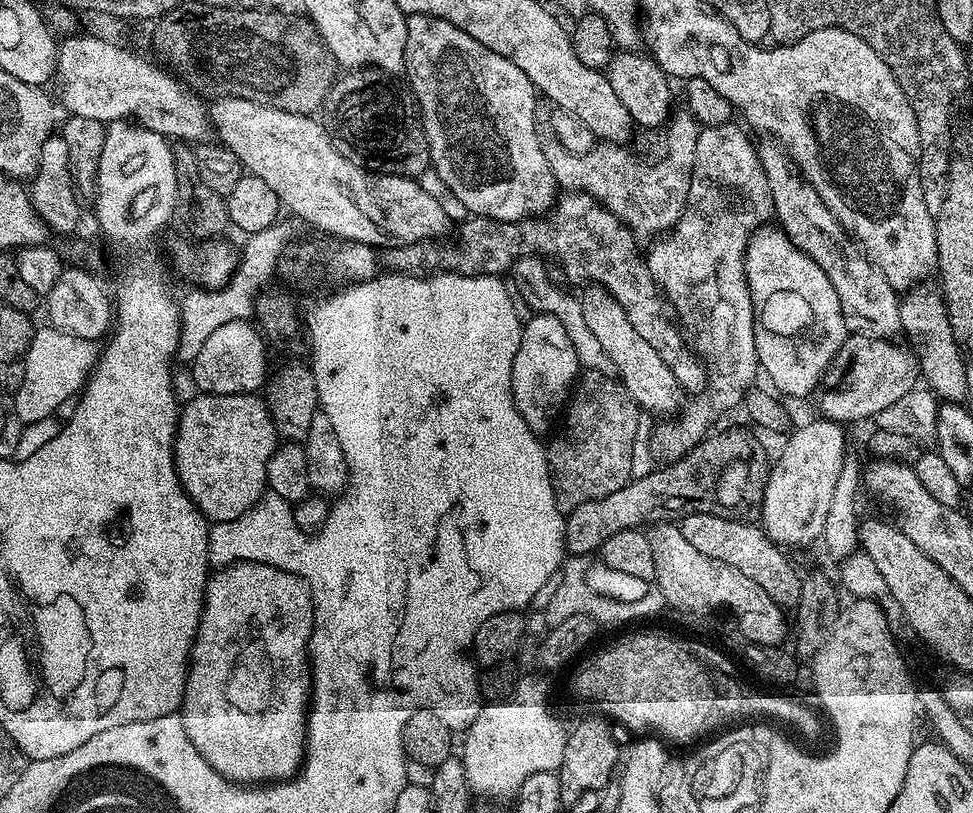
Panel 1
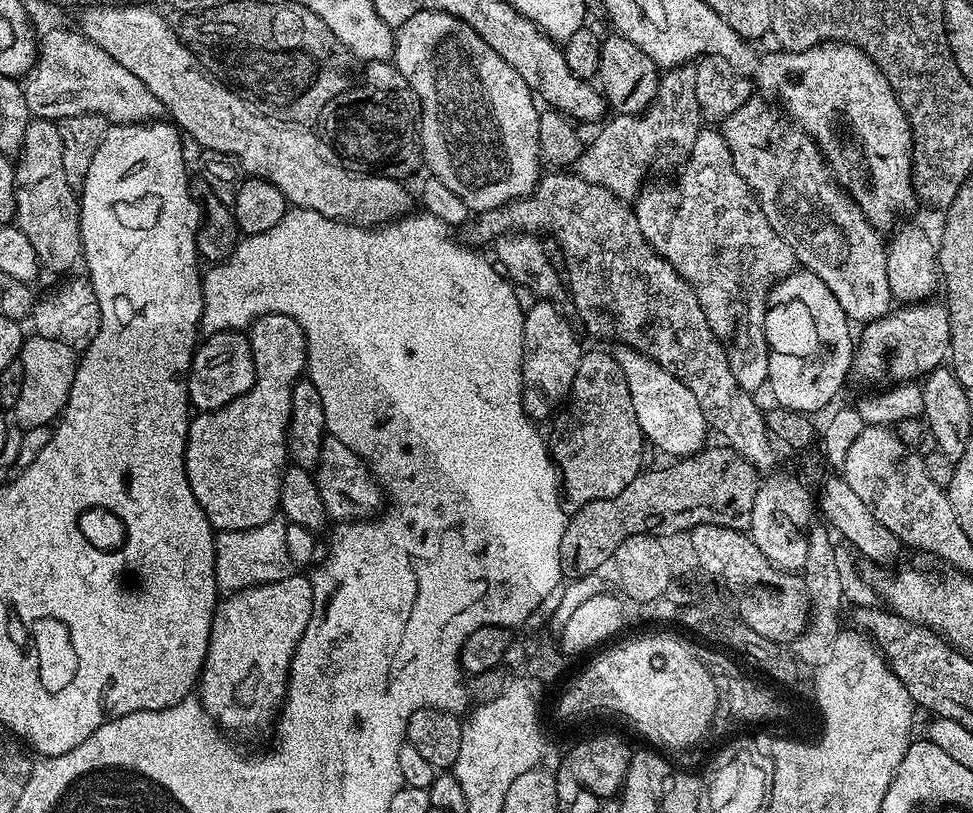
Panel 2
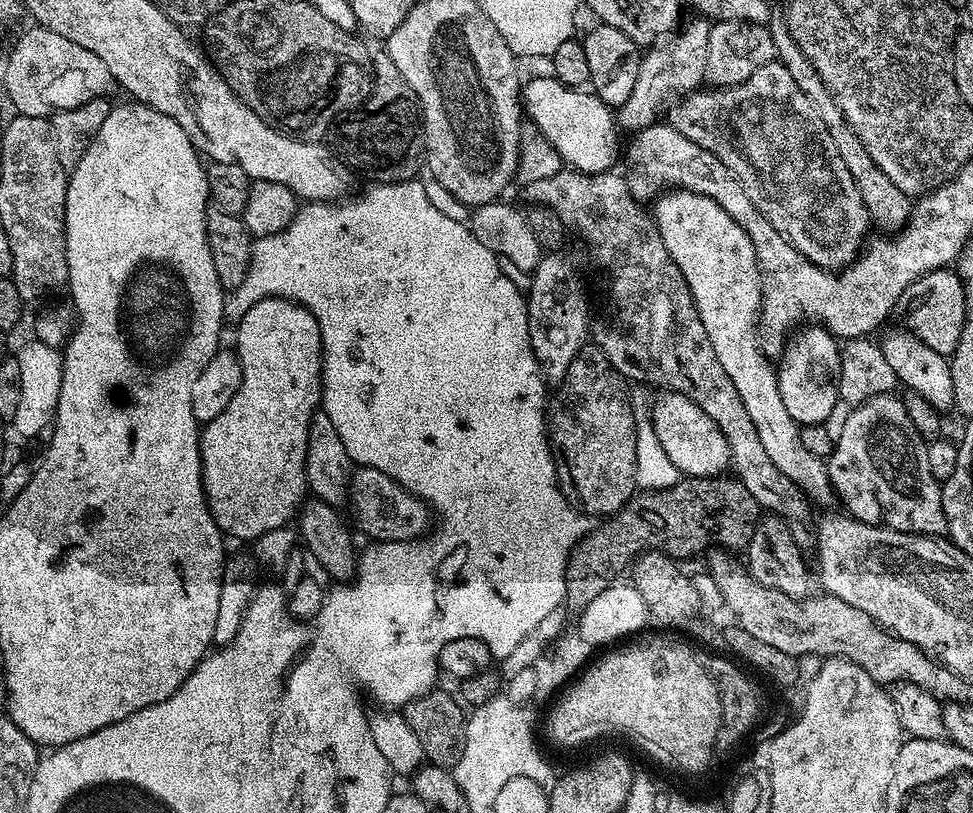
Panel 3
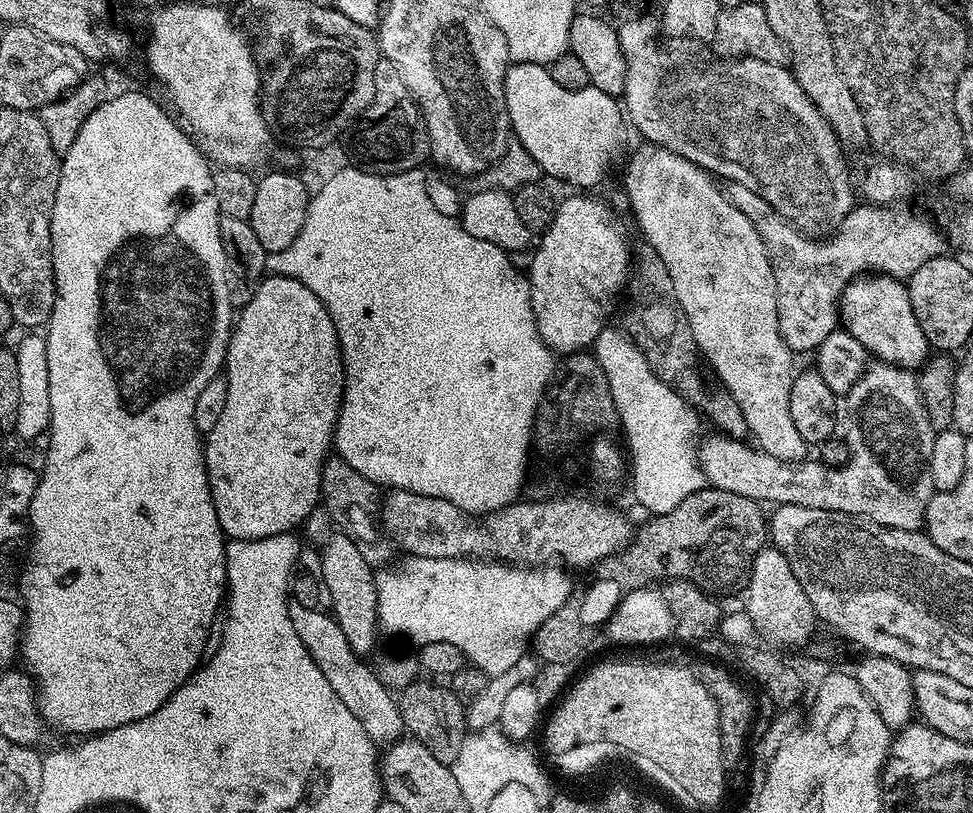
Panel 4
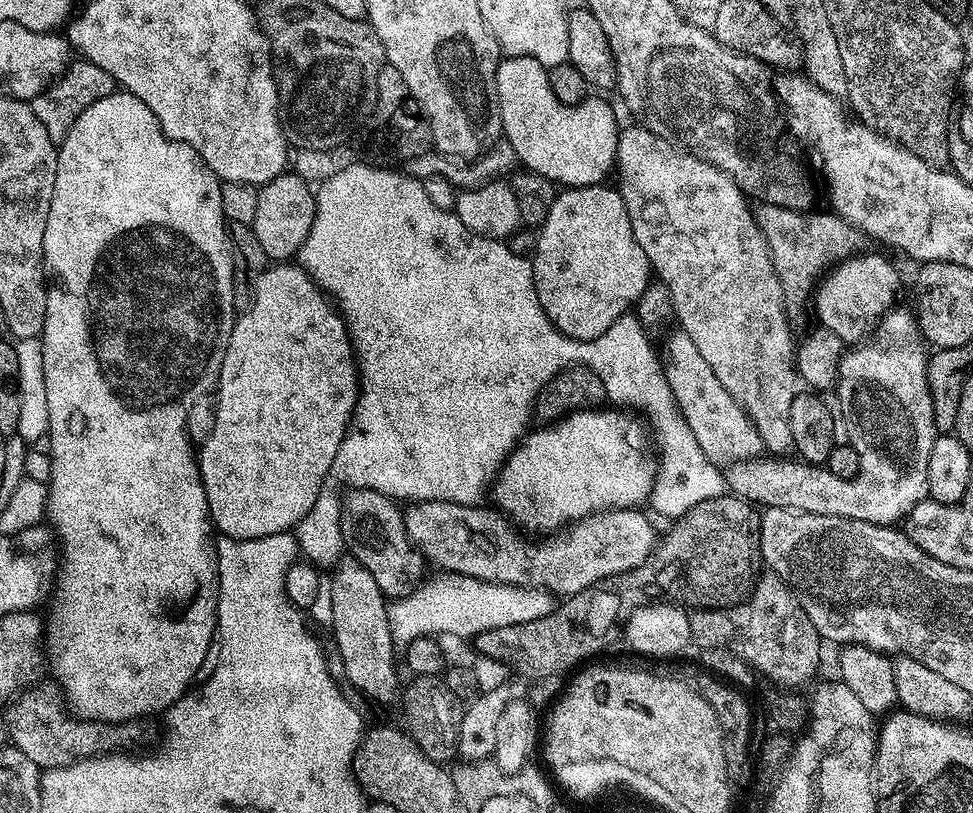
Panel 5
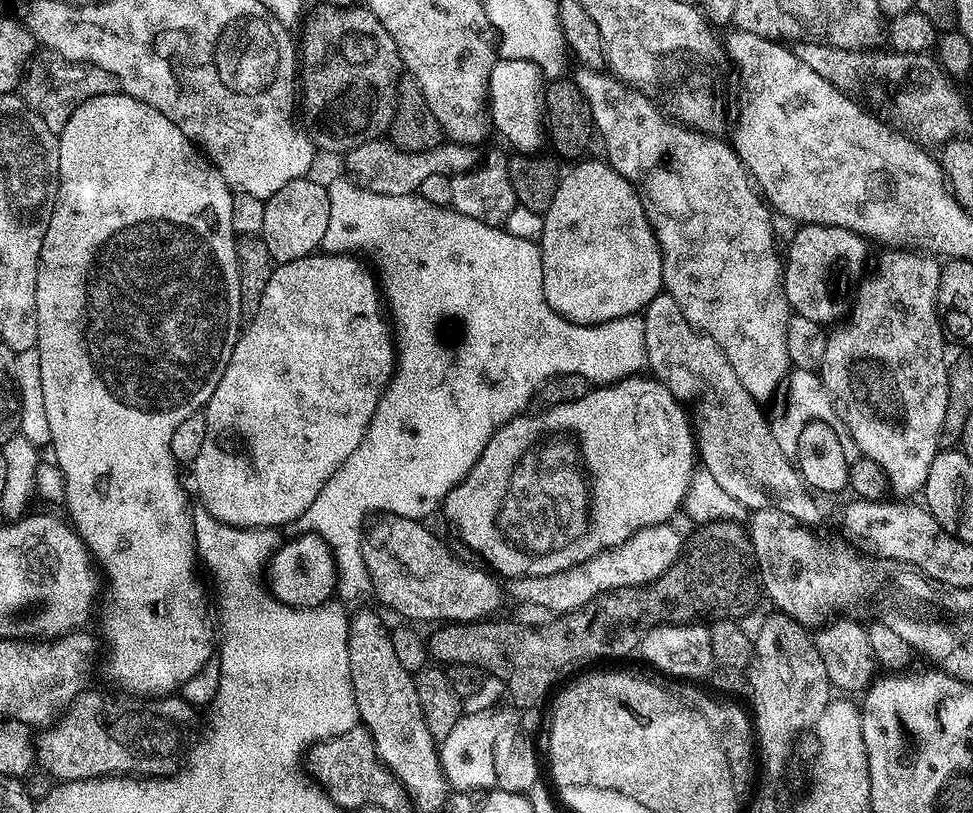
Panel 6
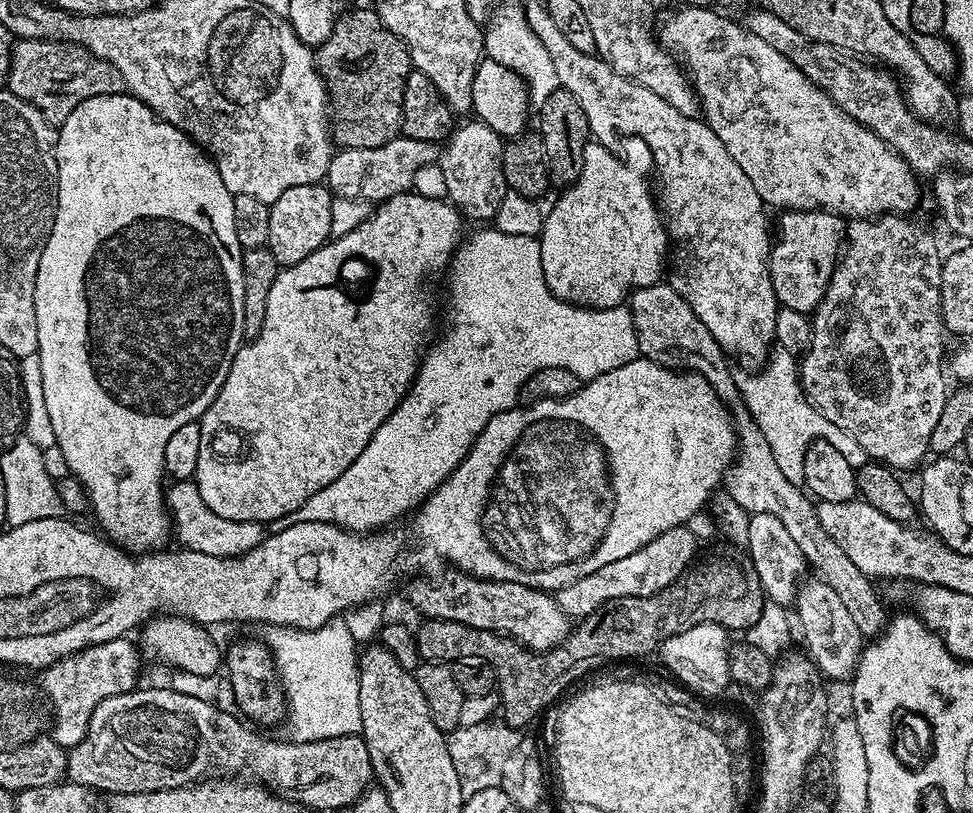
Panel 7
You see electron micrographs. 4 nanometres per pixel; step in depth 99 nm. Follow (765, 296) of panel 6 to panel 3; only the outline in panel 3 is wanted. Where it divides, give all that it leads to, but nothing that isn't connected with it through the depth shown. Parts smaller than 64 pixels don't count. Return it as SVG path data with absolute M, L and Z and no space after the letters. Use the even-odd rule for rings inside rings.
M668 190L656 202L656 229L660 231L660 237L670 258L678 266L684 281L688 283L694 306L702 318L702 326L706 326L706 338L710 338L710 346L714 346L714 354L718 354L722 370L730 374L730 382L734 382L734 390L738 390L738 398L742 398L746 414L750 414L750 422L754 422L754 430L758 430L758 439L762 441L770 462L774 462L774 466L778 466L778 470L782 470L782 474L786 474L790 482L797 484L813 505L830 503L834 500L834 493L828 477L828 465L802 446L801 425L796 424L794 418L790 418L789 412L786 411L786 405L782 403L782 394L778 390L776 368L773 361L760 349L758 329L762 307L762 269L756 259L756 251L748 232L737 222L729 209L697 192Z

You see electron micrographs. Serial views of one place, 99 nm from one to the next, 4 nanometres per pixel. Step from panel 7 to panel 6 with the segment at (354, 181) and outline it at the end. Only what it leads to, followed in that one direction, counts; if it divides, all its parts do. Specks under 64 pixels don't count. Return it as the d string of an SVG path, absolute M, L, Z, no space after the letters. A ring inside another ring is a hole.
M380 138L367 140L362 146L346 153L348 168L352 171L351 179L374 194L410 196L419 193L422 182L426 182L430 174L442 174L449 178L461 176L471 172L482 160L481 149L471 144L445 142L425 152L401 152L395 144L384 142Z

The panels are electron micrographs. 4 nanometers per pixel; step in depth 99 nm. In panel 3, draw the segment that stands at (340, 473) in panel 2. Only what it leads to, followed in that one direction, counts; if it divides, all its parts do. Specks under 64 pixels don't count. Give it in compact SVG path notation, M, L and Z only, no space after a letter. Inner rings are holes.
M364 465L352 473L349 505L356 509L354 518L357 528L374 542L419 539L429 531L428 524L432 522L431 511L415 493L406 491L382 471Z

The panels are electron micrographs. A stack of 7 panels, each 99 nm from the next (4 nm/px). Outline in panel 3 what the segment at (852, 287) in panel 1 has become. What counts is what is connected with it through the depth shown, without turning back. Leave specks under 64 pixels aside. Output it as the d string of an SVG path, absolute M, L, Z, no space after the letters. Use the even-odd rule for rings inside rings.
M773 62L764 65L741 84L708 86L687 93L679 102L673 103L671 108L670 123L678 130L678 134L690 138L690 142L702 146L707 152L713 152L739 182L747 203L755 211L761 212L770 226L774 226L774 230L778 230L778 234L790 241L807 260L819 268L843 270L860 255L870 229L870 219L862 195L842 156L838 154L834 138L819 117L814 102L798 88L784 64Z

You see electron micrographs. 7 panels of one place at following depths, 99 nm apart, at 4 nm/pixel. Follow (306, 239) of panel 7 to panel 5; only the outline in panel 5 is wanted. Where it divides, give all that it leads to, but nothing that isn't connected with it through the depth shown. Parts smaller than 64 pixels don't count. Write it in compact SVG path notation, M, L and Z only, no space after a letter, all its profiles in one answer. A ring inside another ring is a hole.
M286 170L278 178L259 185L258 210L250 226L262 250L266 250L269 261L288 262L299 253L310 234L310 226L314 226L315 213L316 193L313 185L310 186L302 177L295 176L292 170Z

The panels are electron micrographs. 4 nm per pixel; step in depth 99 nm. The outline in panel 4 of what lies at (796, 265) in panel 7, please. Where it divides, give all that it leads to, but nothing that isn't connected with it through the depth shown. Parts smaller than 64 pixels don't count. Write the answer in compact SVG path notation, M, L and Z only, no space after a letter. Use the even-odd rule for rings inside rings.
M865 274L850 281L838 301L838 320L877 361L919 370L930 359L930 345L918 318L914 318L907 287L893 276Z

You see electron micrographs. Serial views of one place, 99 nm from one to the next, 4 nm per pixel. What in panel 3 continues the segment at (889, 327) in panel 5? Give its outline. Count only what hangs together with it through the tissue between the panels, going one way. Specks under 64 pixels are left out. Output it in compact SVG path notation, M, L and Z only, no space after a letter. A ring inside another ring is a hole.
M667 390L661 391L659 395L656 405L651 405L650 408L654 434L658 434L658 442L662 442L666 458L674 462L681 477L718 476L727 473L732 455L722 430L718 430L711 418L698 406L694 406L694 402L690 402L690 398ZM896 394L871 396L855 405L844 420L840 434L835 437L832 455L826 460L828 477L833 493L848 509L847 515L863 524L879 524L899 532L913 532L919 536L944 536L948 531L946 514L942 510L941 481L930 474L930 462L926 458L928 444L914 430L910 414L906 414L904 400Z

